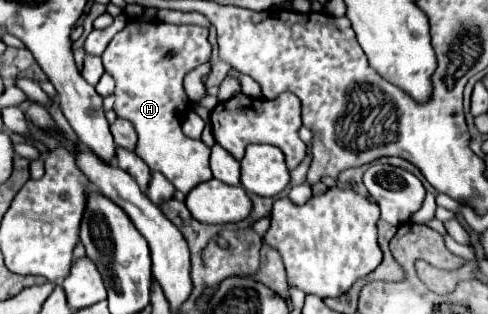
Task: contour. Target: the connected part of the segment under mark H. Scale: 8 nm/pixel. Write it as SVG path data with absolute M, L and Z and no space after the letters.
M130 20L102 54L106 72L116 80L114 110L120 118L130 120L138 132L136 154L150 170L162 172L182 194L212 178L208 164L210 148L202 140L186 138L176 118L176 114L188 108L188 96L182 86L184 76L212 58L208 36L208 28L202 26L138 24Z

